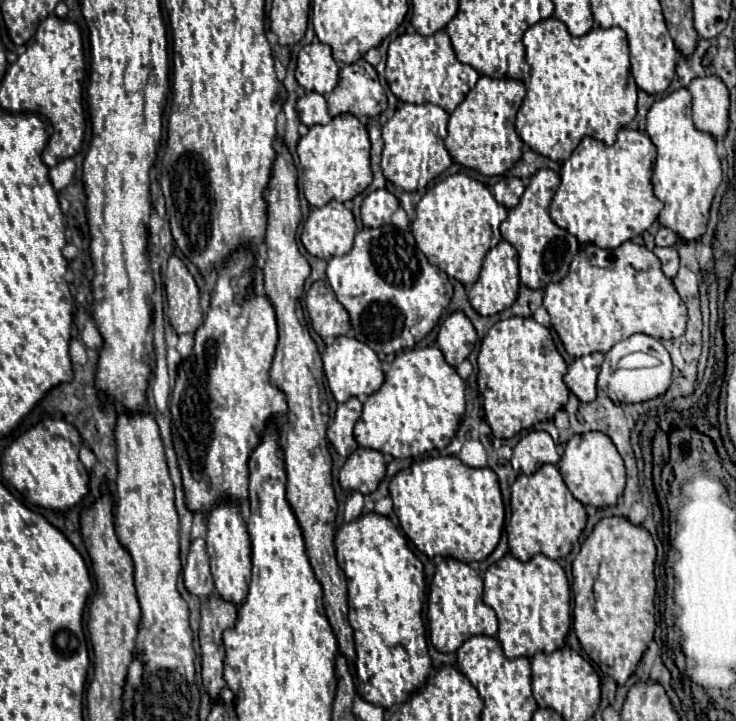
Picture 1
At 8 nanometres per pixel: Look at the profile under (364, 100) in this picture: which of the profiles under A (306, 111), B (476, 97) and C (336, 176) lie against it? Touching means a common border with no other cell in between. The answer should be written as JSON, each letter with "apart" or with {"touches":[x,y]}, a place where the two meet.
{"A":{"touches":[327,106]},"B":"apart","C":{"touches":[348,113]}}

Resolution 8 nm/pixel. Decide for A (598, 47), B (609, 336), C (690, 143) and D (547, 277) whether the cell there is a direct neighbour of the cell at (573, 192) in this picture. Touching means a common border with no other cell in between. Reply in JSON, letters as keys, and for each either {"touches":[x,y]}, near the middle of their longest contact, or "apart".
{"A":{"touches":[594,139]},"B":{"touches":[604,248]},"C":{"touches":[653,173]},"D":{"touches":[552,218]}}

